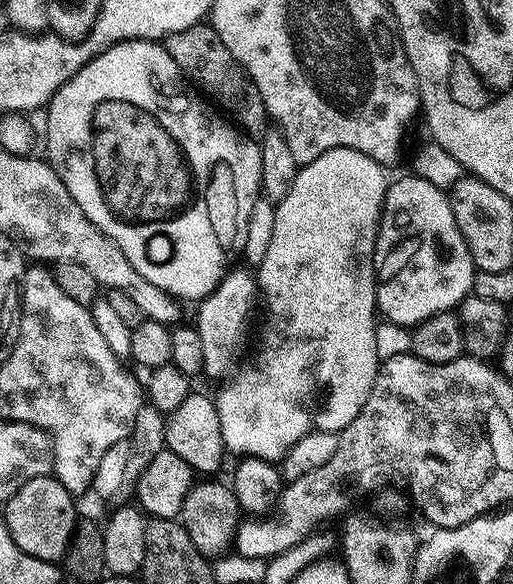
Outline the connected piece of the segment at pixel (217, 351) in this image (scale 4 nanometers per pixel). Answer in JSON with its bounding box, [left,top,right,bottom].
[194,268,258,377]

